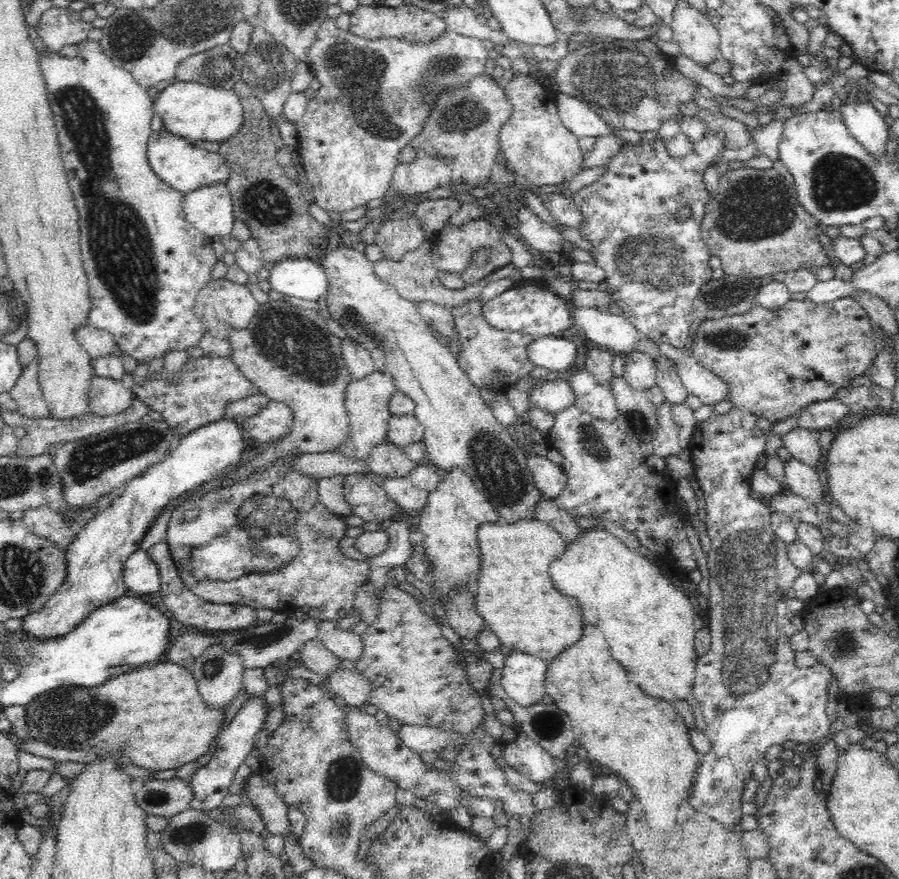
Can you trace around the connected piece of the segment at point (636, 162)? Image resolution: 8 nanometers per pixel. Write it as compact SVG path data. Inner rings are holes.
M722 131L705 135L695 142L694 150L683 157L668 155L664 142L664 139L656 138L640 144L627 143L610 158L609 163L602 165L606 167L606 174L570 196L584 217L584 224L578 231L590 241L594 264L606 271L604 280L608 283L607 292L612 298L612 305L622 309L623 317L638 333L656 343L684 349L695 319L694 300L700 288L712 280L713 269L708 265L710 255L701 235L701 220L710 197L703 180L704 170L724 150L724 135ZM680 207L690 207L690 220L682 225L673 225L675 212Z

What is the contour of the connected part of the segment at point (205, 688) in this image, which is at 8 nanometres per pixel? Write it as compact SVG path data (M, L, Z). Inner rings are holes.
M214 643L192 663L198 692L208 707L225 708L242 689L244 659Z

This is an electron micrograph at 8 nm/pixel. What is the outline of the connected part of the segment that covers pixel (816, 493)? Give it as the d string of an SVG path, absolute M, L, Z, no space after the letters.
M792 457L784 462L785 484L787 492L796 494L810 504L824 503L824 493L822 493L822 482L818 479L816 469L796 460Z

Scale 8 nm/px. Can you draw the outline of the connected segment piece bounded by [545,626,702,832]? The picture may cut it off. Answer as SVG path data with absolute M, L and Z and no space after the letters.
M584 626L584 640L580 640L580 644L574 644L568 648L568 652L560 652L556 660L548 664L545 687L546 694L569 718L575 736L579 738L581 746L586 748L586 760L612 768L612 772L616 772L632 788L634 796L646 808L646 814L654 814L652 818L658 816L652 826L662 826L664 832L672 830L676 824L676 812L680 811L682 802L688 803L692 796L693 783L702 758L692 747L688 726L676 714L676 708L668 708L668 704L660 704L660 700L648 700L648 696L628 680L624 668L620 668L620 664L616 664L616 660L610 656L604 636L600 636L596 628L588 626Z

